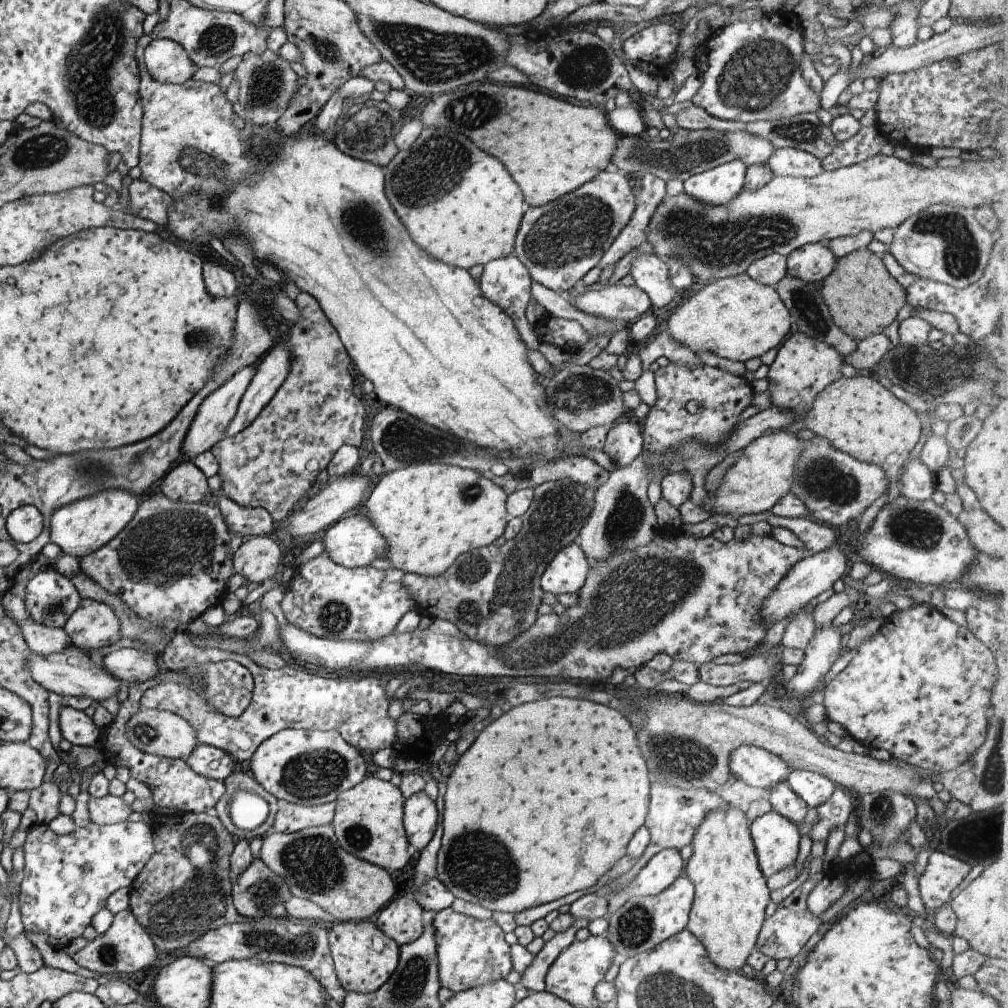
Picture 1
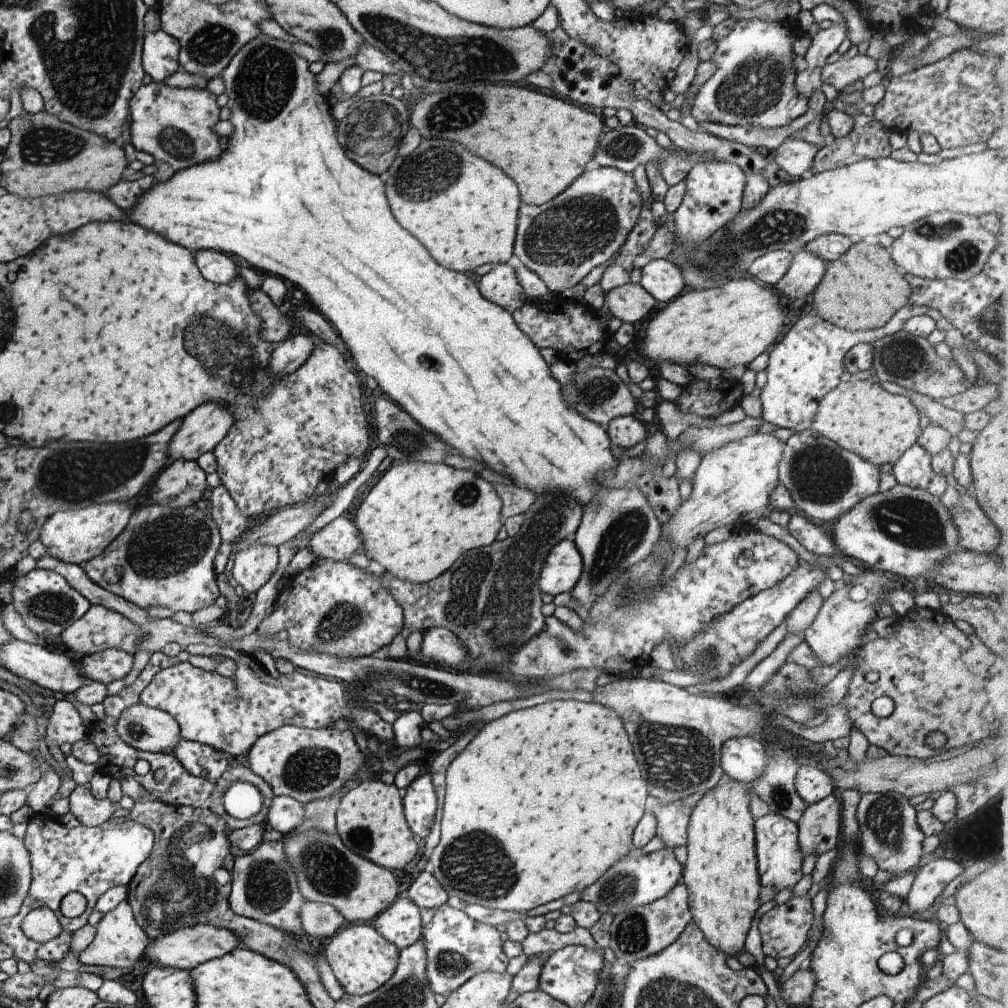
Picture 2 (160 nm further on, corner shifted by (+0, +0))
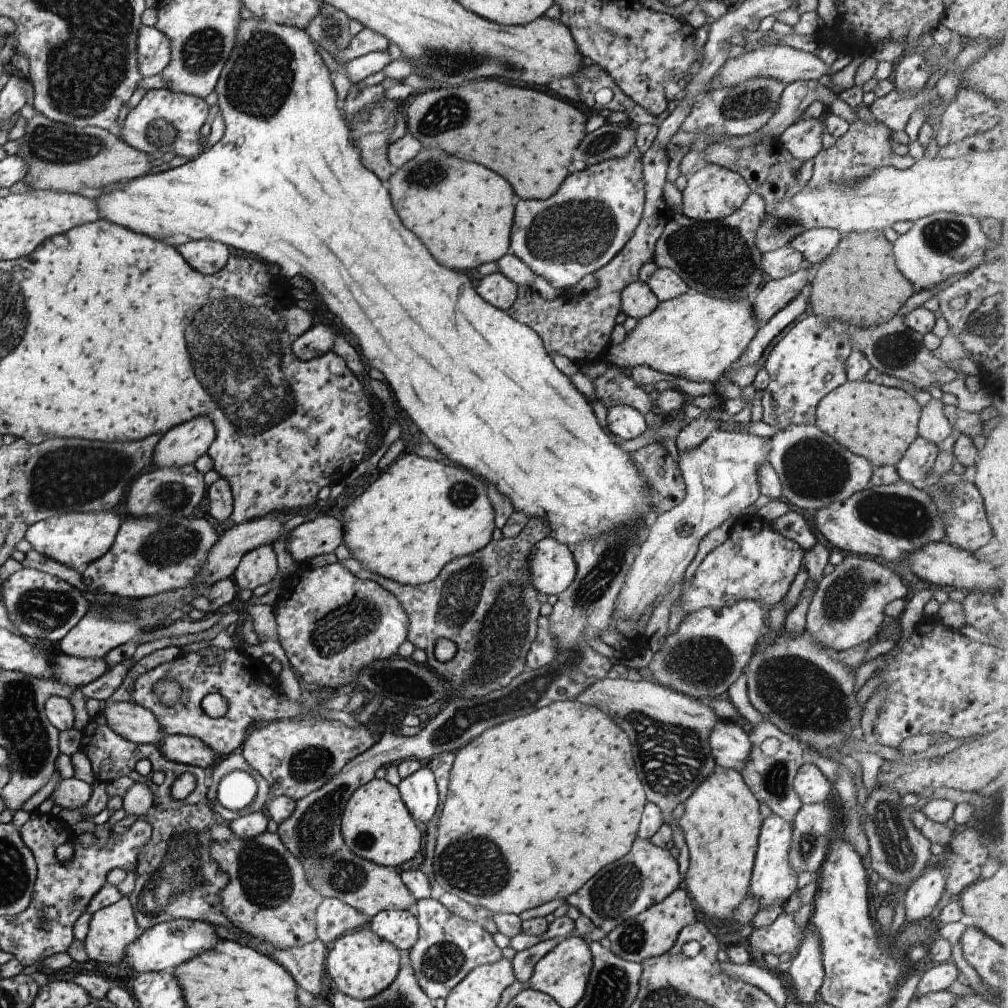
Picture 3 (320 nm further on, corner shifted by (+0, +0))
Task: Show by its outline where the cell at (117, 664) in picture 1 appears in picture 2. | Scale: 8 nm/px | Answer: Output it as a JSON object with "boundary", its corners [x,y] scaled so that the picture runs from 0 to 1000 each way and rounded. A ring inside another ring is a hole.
{"boundary":[[[107,644],[90,650],[76,652],[76,664],[87,676],[104,680],[122,673],[131,665],[133,649],[119,644]]]}

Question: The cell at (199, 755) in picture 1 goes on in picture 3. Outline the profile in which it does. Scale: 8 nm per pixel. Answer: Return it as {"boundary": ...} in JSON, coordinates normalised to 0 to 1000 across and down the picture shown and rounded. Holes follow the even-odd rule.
{"boundary":[[[165,729],[159,736],[160,746],[171,756],[197,760],[208,764],[212,758],[213,746],[197,732],[187,729]]]}

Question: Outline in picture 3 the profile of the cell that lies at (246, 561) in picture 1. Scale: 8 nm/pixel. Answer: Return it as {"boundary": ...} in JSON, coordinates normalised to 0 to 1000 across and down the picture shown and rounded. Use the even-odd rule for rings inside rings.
{"boundary":[[[260,541],[245,548],[230,571],[235,584],[252,585],[266,580],[276,569],[277,563],[271,541]]]}

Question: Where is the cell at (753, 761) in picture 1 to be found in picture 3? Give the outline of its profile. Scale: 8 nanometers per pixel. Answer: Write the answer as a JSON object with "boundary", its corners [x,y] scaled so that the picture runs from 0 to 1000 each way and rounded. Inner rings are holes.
{"boundary":[[[714,713],[703,728],[703,740],[708,760],[734,766],[743,753],[746,737],[732,717]]]}

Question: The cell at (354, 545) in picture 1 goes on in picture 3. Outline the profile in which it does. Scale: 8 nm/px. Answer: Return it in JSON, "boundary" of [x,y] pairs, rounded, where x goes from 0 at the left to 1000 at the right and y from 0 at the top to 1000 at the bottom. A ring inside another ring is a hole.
{"boundary":[[[325,511],[302,516],[290,526],[283,526],[285,547],[294,558],[331,548],[340,538],[340,520]]]}

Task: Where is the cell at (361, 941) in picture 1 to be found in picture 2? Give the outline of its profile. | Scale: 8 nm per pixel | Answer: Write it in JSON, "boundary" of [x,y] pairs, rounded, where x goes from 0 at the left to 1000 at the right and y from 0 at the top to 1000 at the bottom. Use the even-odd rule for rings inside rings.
{"boundary":[[[348,916],[321,936],[320,946],[331,968],[346,987],[362,987],[383,976],[395,958],[396,940],[367,917]]]}

